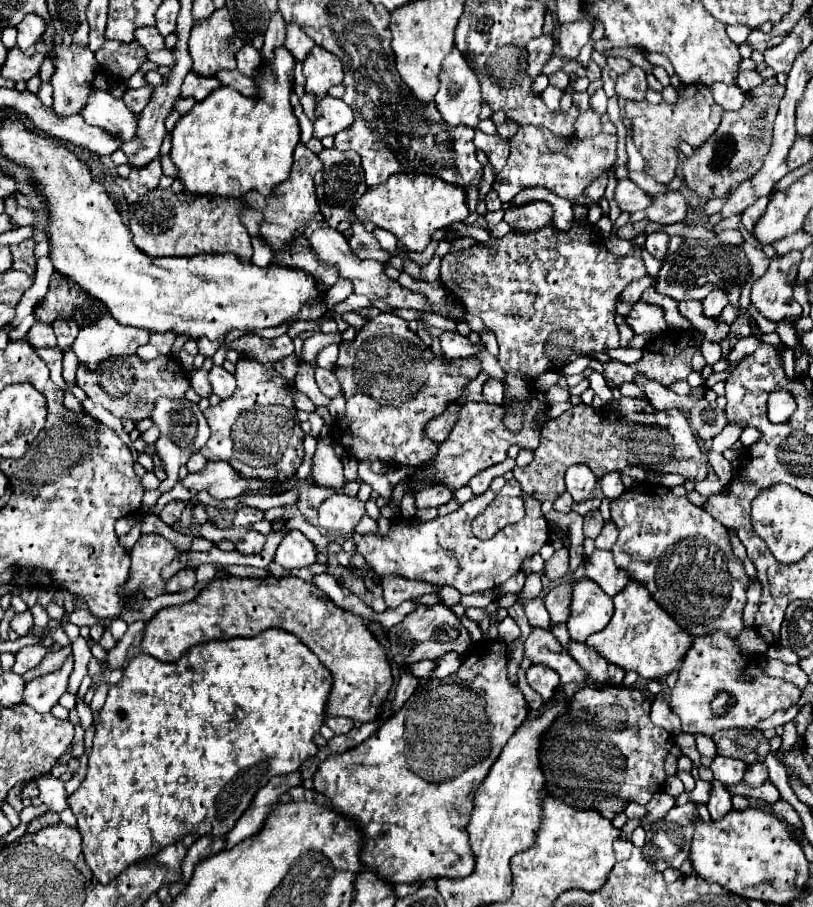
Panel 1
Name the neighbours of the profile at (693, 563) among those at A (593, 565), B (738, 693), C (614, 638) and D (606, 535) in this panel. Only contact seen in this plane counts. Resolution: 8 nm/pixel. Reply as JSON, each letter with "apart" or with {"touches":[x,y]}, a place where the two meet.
{"A":{"touches":[618,567]},"B":{"touches":[715,632]},"C":{"touches":[662,607]},"D":{"touches":[618,532]}}

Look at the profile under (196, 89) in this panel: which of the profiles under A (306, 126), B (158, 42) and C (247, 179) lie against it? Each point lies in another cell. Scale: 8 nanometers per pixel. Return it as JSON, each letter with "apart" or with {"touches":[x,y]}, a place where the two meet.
{"A":"apart","B":"apart","C":{"touches":[209,94]}}

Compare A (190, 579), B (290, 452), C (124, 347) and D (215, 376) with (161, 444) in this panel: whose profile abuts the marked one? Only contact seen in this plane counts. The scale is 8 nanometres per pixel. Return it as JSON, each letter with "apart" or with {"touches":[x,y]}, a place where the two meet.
{"A":"apart","B":{"touches":[209,429]},"C":"apart","D":"apart"}

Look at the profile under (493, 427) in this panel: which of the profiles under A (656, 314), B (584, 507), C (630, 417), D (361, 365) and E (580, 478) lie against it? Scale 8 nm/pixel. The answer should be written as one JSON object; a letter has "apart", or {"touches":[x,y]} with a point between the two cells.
{"A":"apart","B":"apart","C":{"touches":[539,439]},"D":{"touches":[429,458]},"E":"apart"}

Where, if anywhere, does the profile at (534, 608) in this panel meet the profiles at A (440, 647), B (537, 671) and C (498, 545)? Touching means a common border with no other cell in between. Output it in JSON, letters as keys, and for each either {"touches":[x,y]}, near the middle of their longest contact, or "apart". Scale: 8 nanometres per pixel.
{"A":"apart","B":"apart","C":"apart"}

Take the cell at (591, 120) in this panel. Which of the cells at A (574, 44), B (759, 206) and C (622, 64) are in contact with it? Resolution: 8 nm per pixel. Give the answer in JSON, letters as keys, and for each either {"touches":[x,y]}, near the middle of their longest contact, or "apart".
{"A":"apart","B":"apart","C":"apart"}

